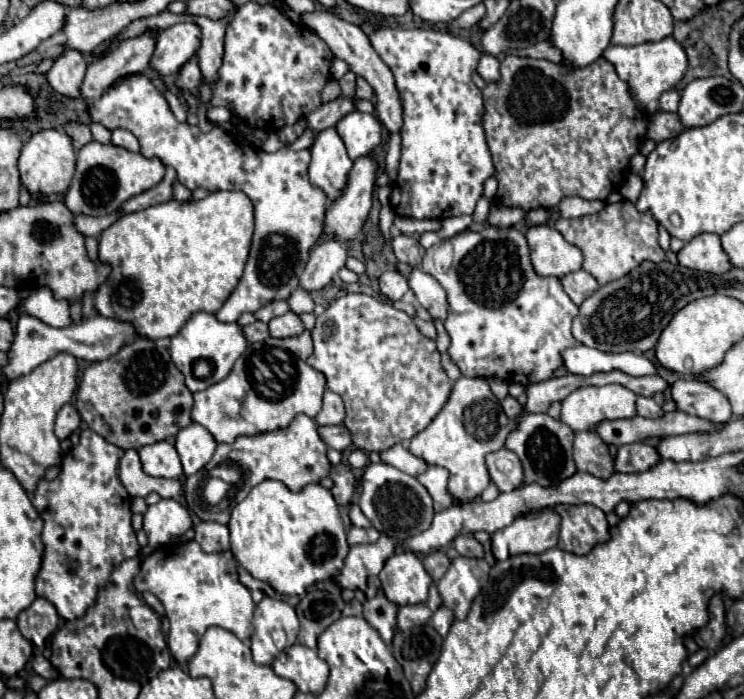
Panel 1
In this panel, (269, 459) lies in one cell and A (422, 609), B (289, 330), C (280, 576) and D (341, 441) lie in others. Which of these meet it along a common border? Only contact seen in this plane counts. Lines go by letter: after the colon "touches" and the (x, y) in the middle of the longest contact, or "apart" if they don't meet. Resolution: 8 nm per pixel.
A: apart
B: apart
C: touches (283, 484)
D: touches (322, 438)

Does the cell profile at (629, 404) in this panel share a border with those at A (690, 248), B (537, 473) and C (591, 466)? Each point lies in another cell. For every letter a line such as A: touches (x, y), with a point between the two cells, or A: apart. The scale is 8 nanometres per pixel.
A: apart
B: touches (566, 424)
C: touches (582, 431)

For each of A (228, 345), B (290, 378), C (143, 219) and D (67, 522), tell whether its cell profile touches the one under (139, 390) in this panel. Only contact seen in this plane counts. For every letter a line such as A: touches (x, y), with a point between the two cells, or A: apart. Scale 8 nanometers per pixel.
A: touches (179, 369)
B: touches (191, 408)
C: touches (149, 338)
D: touches (104, 438)

